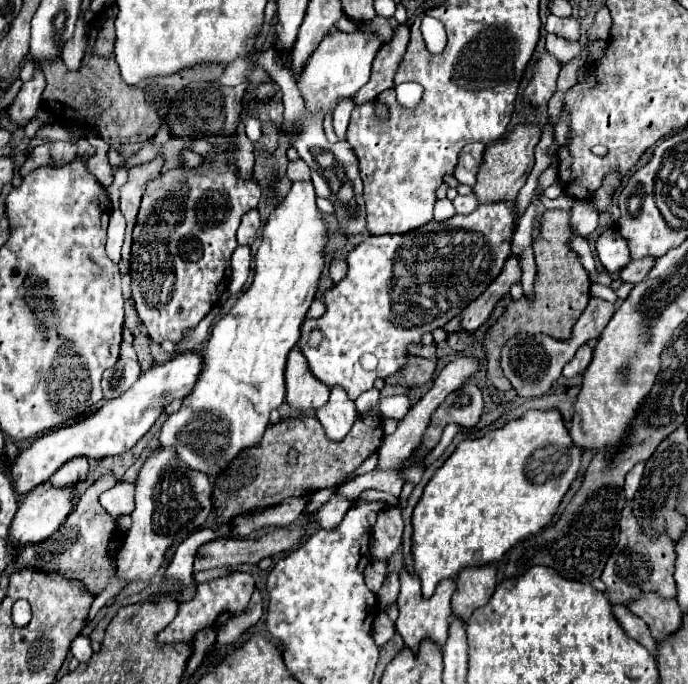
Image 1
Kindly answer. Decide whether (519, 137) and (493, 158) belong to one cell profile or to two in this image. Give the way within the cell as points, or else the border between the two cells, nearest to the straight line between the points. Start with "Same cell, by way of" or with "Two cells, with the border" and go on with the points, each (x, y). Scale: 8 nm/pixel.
Same cell, by way of (504, 149)

